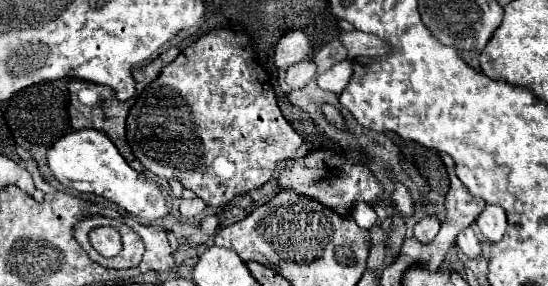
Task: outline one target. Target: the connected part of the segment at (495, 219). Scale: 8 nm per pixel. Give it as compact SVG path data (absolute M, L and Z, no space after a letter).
M486 205L484 211L480 213L480 217L476 219L476 225L478 225L480 233L484 235L484 239L488 239L492 243L500 241L506 231L506 213L498 205Z

